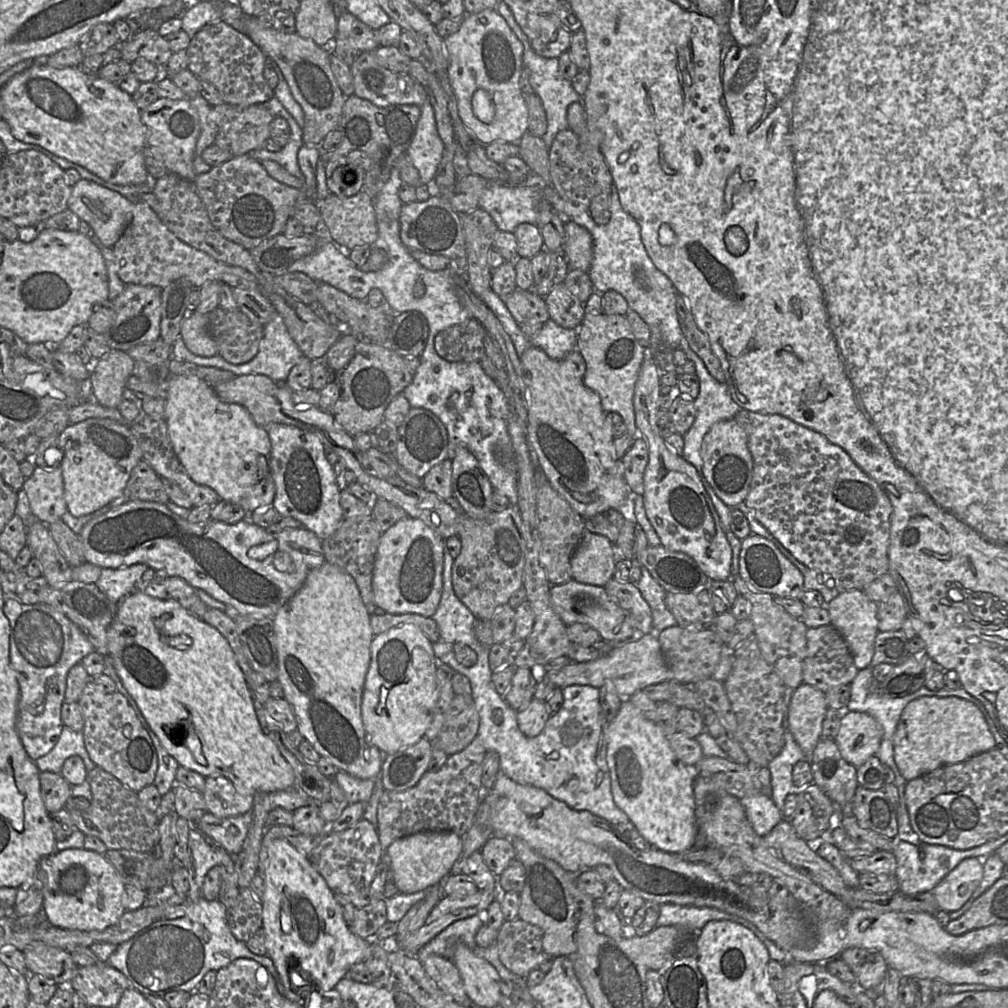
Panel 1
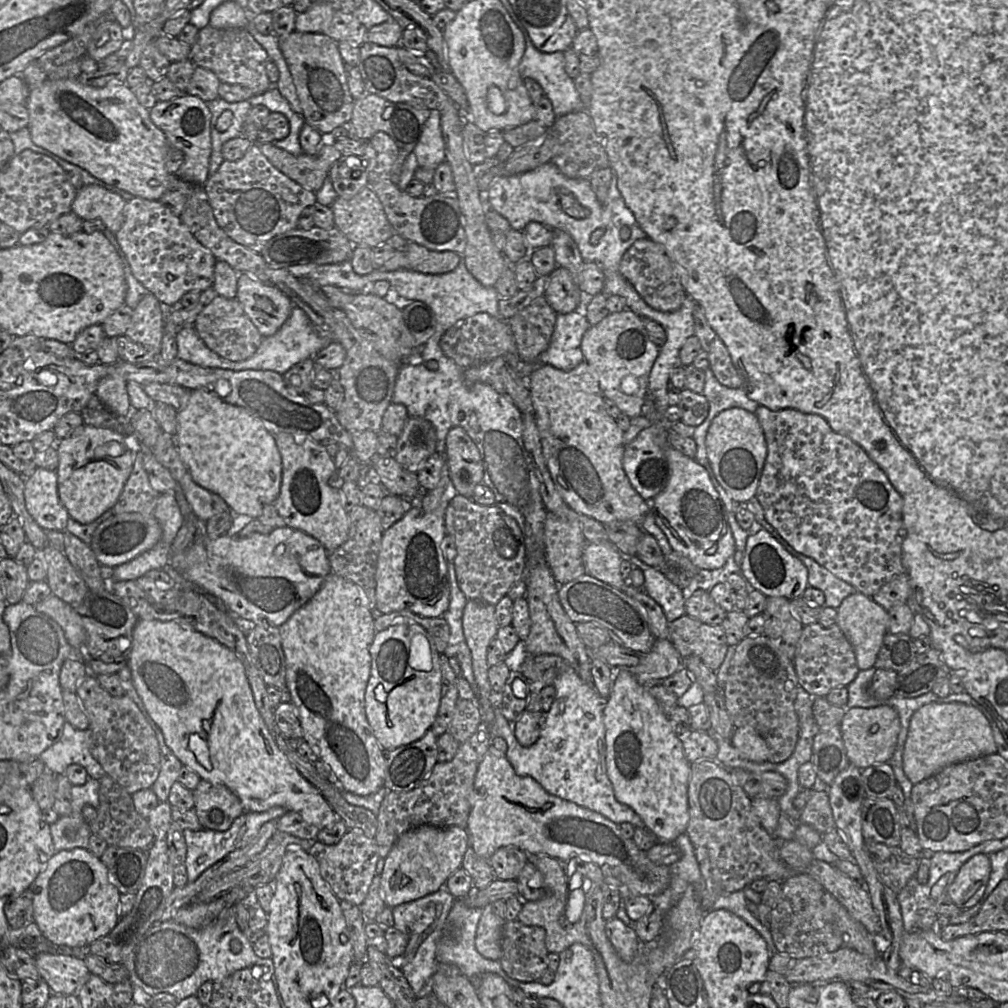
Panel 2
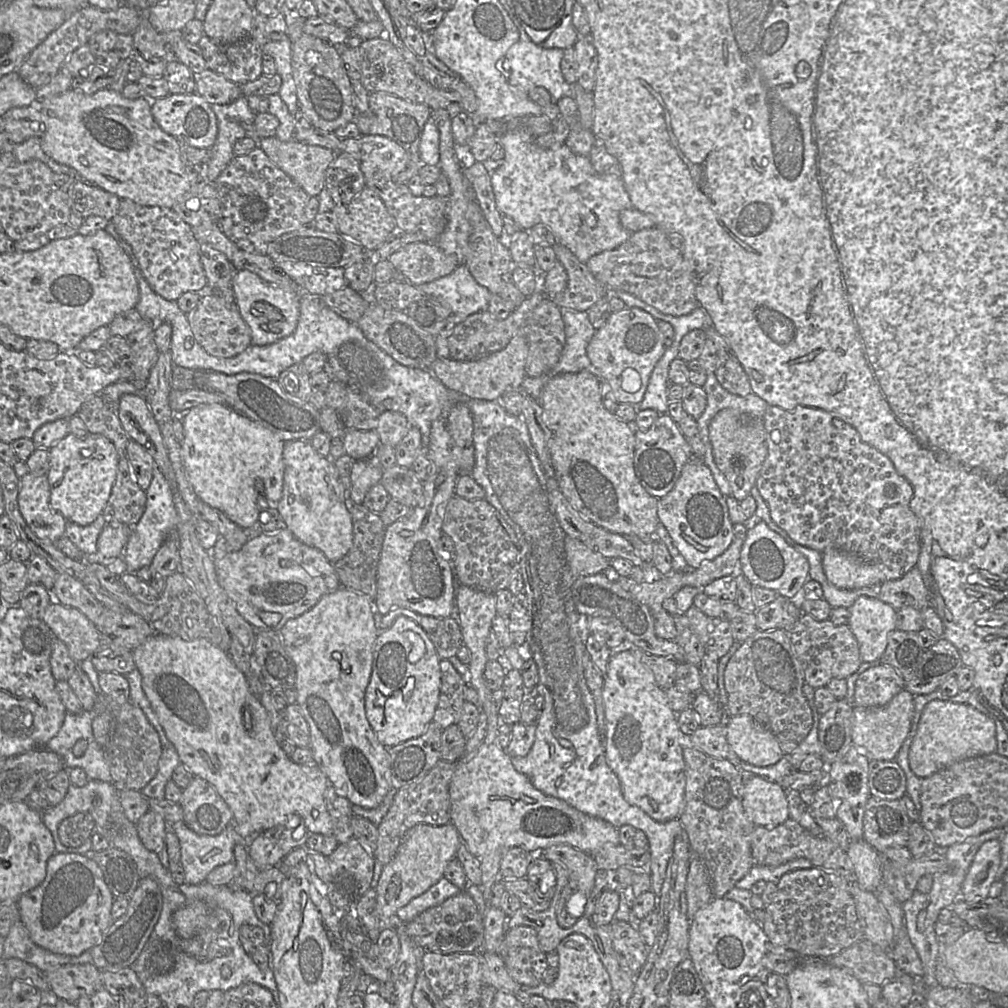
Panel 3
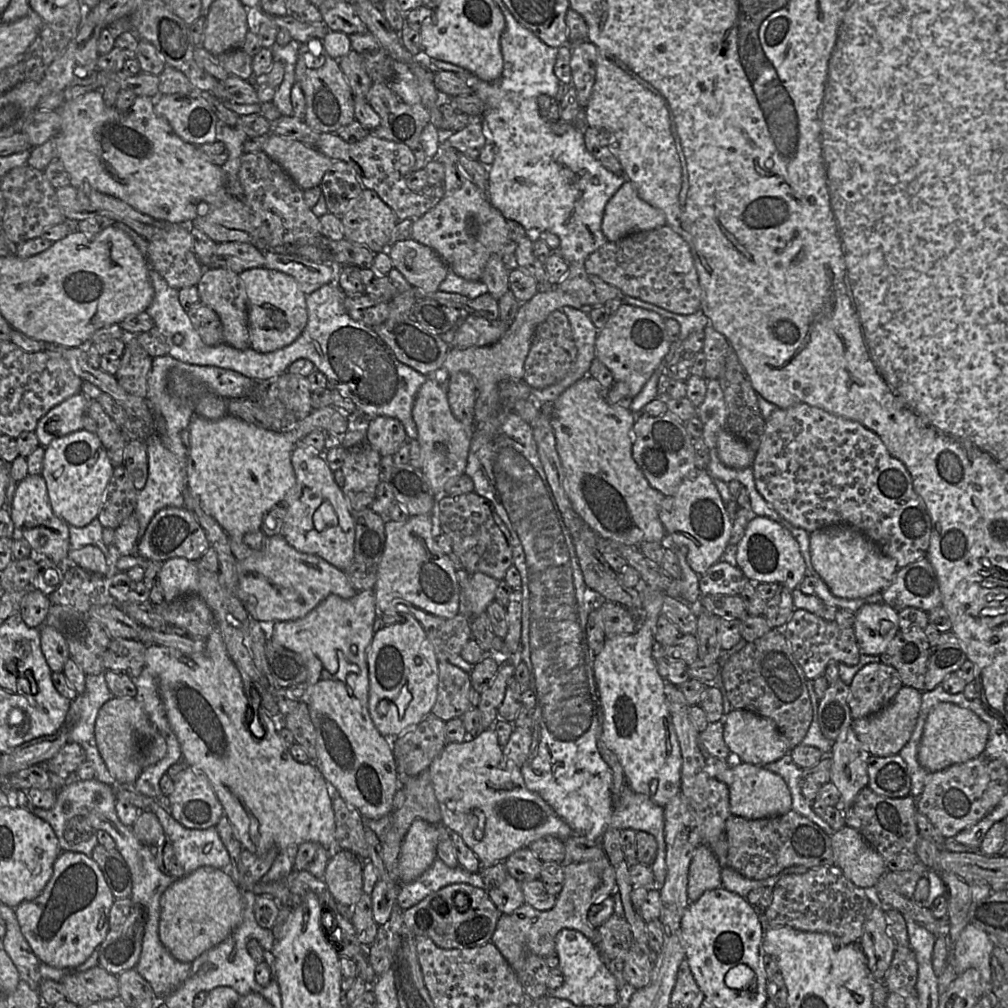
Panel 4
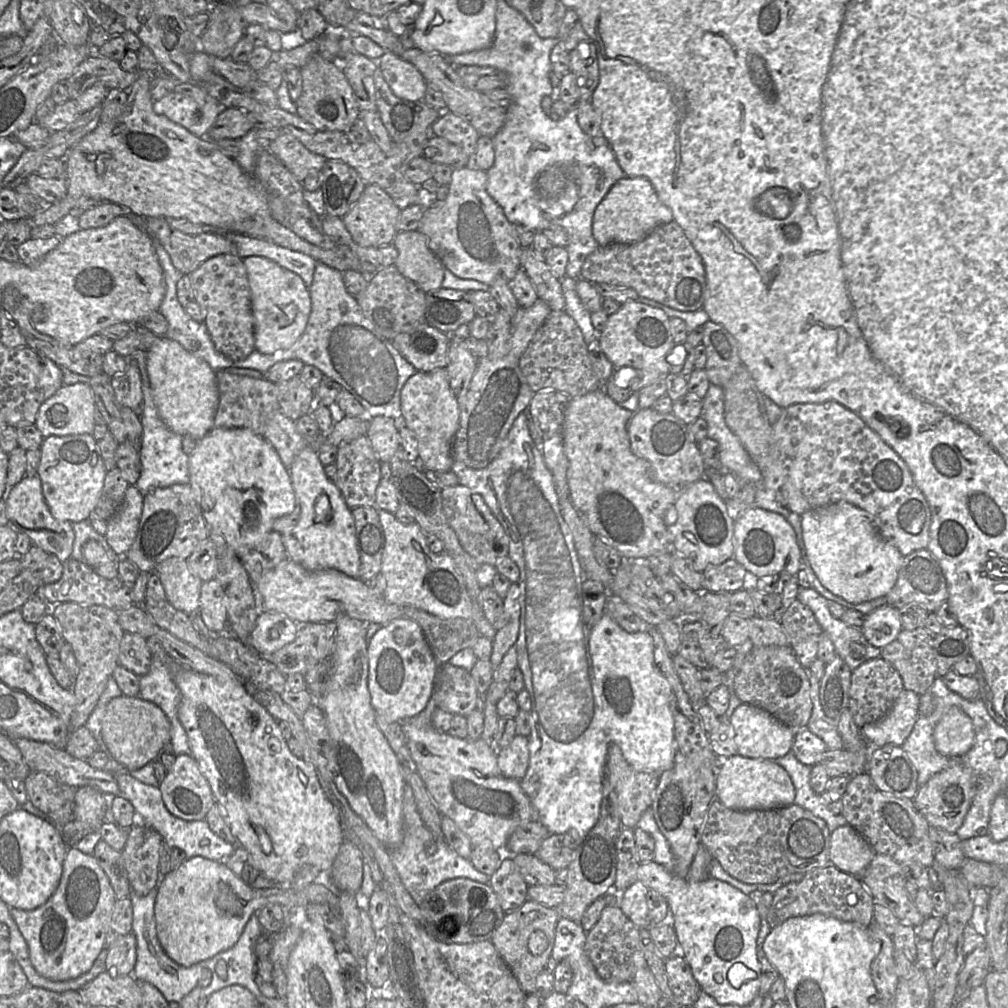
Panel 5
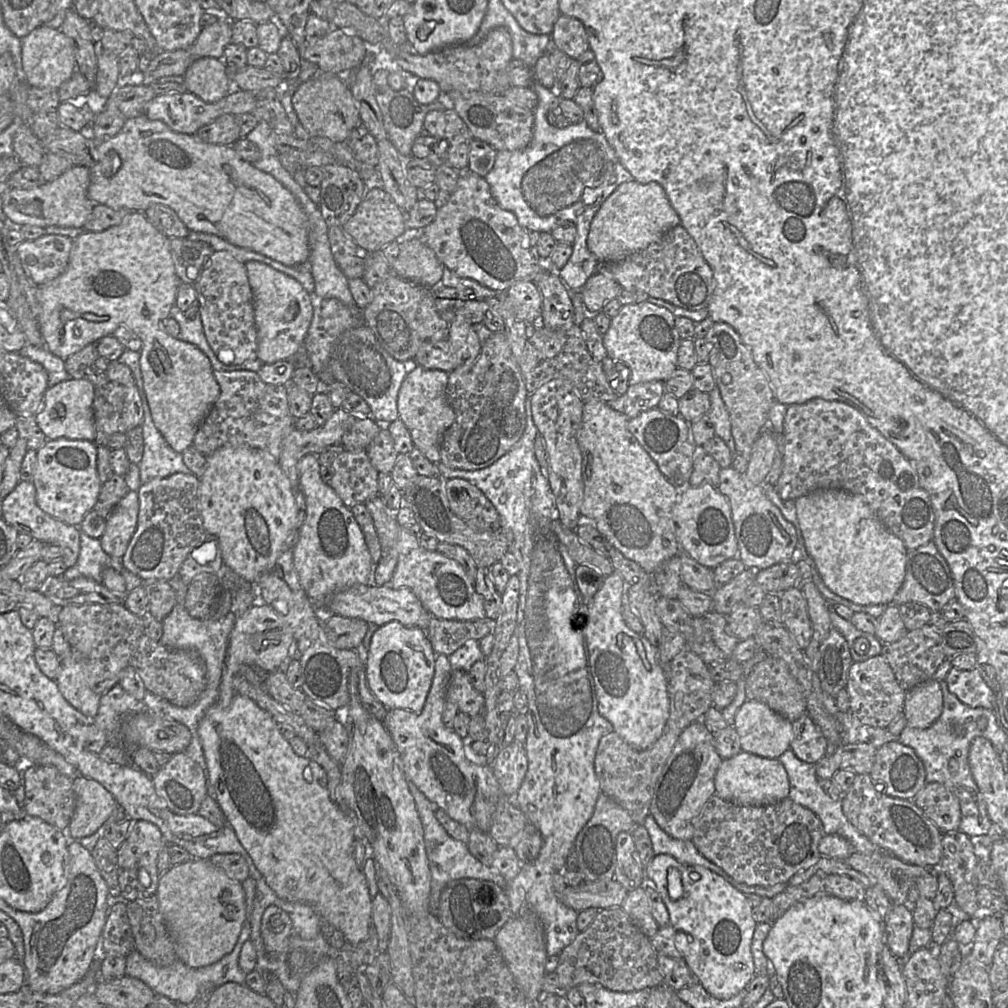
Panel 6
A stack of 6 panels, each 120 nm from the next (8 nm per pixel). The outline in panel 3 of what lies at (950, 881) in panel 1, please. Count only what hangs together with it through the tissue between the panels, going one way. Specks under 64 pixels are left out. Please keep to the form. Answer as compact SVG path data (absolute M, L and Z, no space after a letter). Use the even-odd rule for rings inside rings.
M992 839L984 842L964 878L960 899L967 903L978 903L989 897L1000 864L1001 841Z

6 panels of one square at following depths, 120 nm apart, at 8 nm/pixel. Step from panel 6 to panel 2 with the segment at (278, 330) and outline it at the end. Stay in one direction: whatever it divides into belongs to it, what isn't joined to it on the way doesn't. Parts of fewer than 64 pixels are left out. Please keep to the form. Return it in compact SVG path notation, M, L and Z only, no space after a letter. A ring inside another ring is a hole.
M247 273L238 275L236 300L263 337L274 335L294 306L277 287Z

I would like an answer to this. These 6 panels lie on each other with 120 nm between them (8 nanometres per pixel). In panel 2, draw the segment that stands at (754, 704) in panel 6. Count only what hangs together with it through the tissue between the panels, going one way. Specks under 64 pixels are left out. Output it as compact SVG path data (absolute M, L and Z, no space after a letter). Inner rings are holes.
M752 727L735 728L729 741L738 751L740 757L757 763L768 761L769 747Z

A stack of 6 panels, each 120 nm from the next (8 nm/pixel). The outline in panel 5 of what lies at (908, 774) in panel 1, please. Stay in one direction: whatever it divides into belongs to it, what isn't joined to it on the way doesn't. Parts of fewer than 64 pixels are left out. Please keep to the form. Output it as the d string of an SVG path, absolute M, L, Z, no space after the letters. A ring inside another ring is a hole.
M949 707L937 721L933 731L936 750L948 757L961 757L974 745L972 719L960 708Z

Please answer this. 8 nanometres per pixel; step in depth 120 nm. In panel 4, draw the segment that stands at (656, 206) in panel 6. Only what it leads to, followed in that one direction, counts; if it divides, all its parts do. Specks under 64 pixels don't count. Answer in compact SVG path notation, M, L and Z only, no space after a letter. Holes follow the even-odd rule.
M626 180L607 202L601 229L608 242L667 225L665 213L645 202L635 184Z

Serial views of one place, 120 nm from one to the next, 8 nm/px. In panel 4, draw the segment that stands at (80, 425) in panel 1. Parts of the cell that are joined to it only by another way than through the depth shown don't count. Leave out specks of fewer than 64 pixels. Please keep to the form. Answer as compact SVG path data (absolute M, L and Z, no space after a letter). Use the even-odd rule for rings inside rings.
M79 430L54 439L45 448L41 476L46 481L53 513L69 526L84 527L97 518L113 474L105 448L96 433Z

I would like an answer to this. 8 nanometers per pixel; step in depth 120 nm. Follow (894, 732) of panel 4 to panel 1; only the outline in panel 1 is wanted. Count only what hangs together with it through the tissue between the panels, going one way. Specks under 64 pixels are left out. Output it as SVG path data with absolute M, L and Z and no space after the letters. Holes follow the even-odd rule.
M845 710L835 742L842 758L856 769L878 751L881 725L869 714Z

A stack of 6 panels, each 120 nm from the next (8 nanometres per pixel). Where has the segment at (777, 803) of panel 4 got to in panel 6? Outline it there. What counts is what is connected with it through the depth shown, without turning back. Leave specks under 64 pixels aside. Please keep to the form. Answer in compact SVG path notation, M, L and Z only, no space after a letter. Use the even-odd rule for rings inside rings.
M743 751L722 760L715 774L714 784L717 796L739 805L771 805L789 796L788 775L778 759L760 757Z

